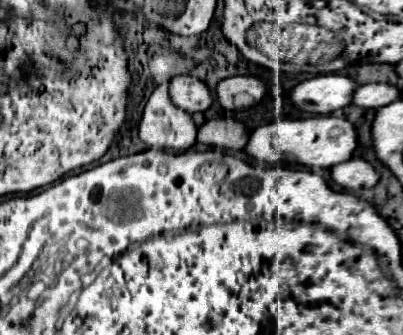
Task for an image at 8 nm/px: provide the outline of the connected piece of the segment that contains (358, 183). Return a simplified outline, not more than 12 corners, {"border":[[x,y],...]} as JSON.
{"border":[[362,157],[332,167],[332,181],[346,191],[370,189],[378,169]]}

